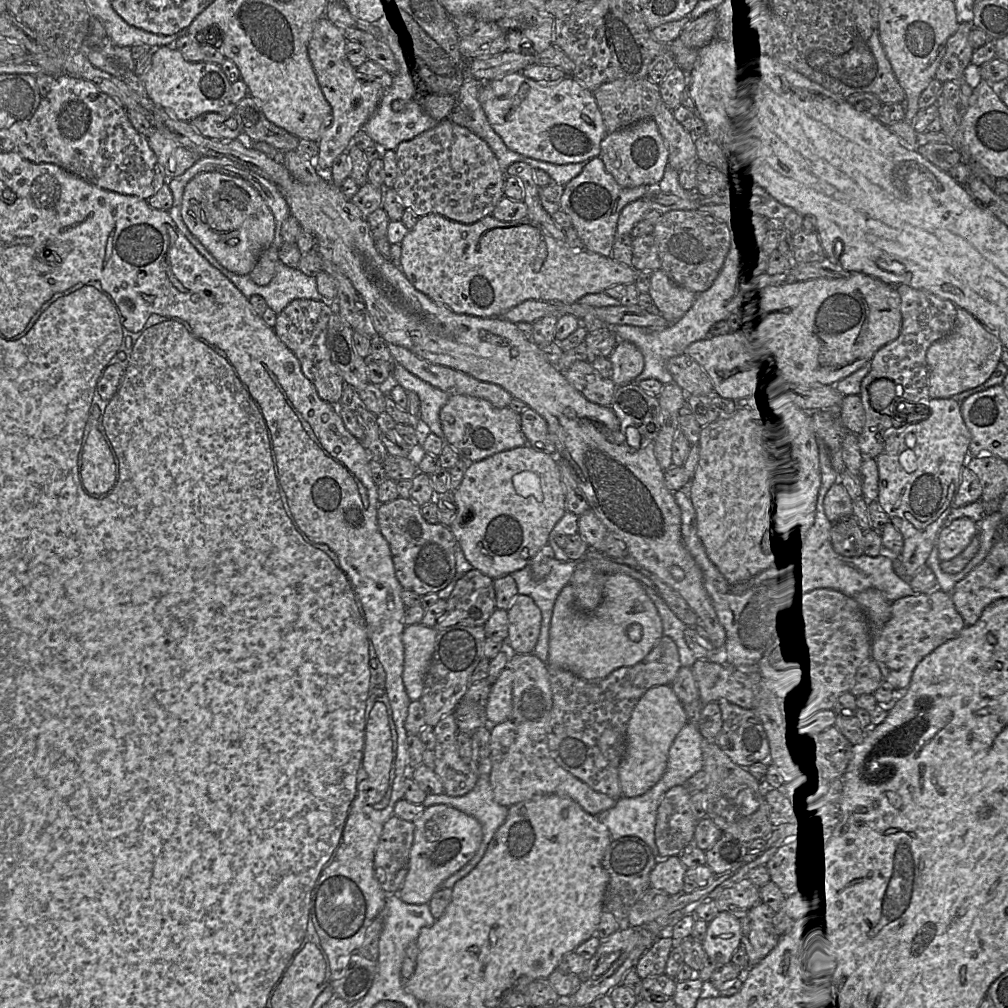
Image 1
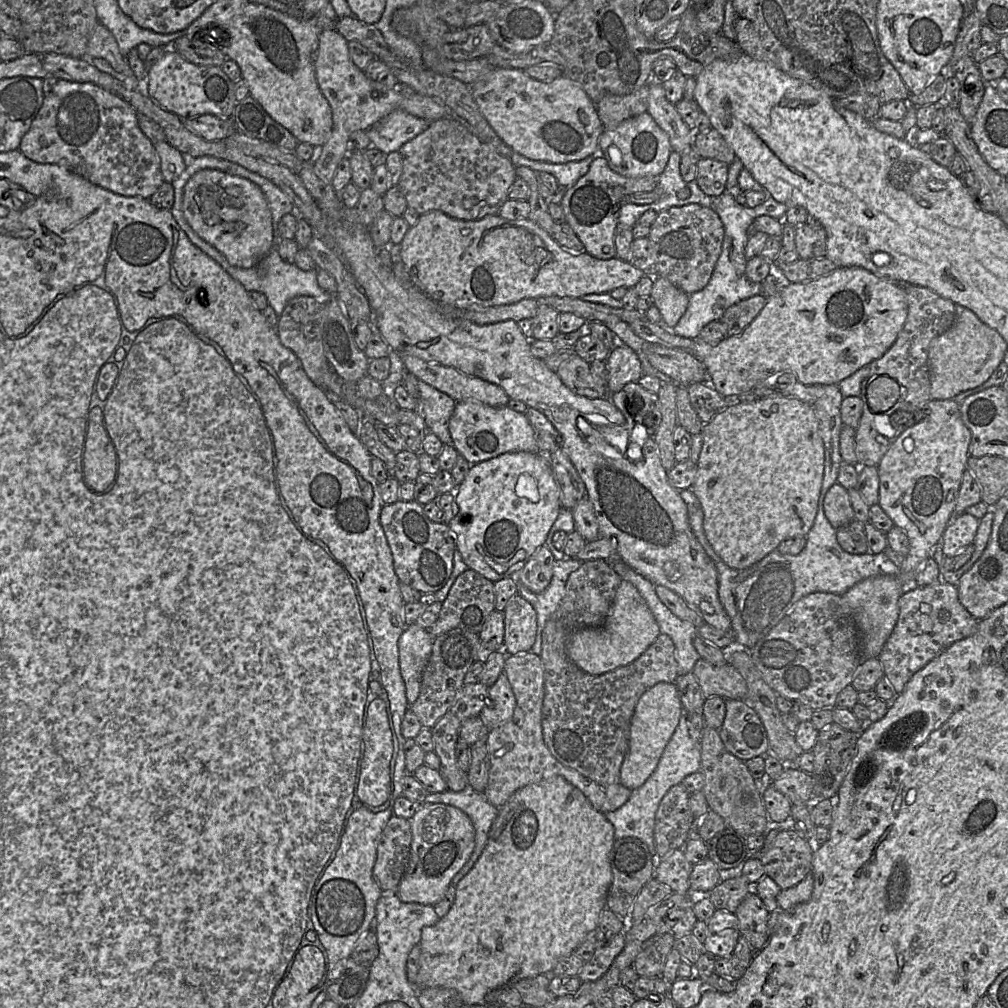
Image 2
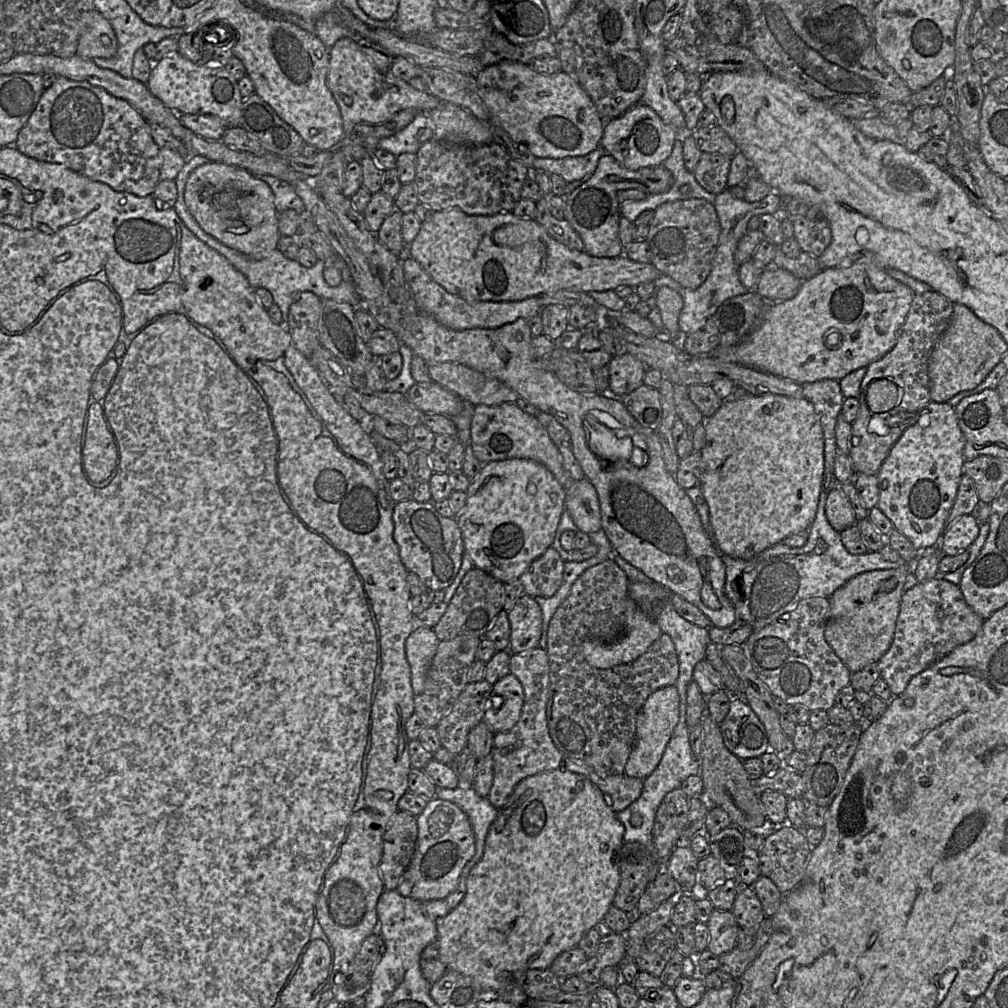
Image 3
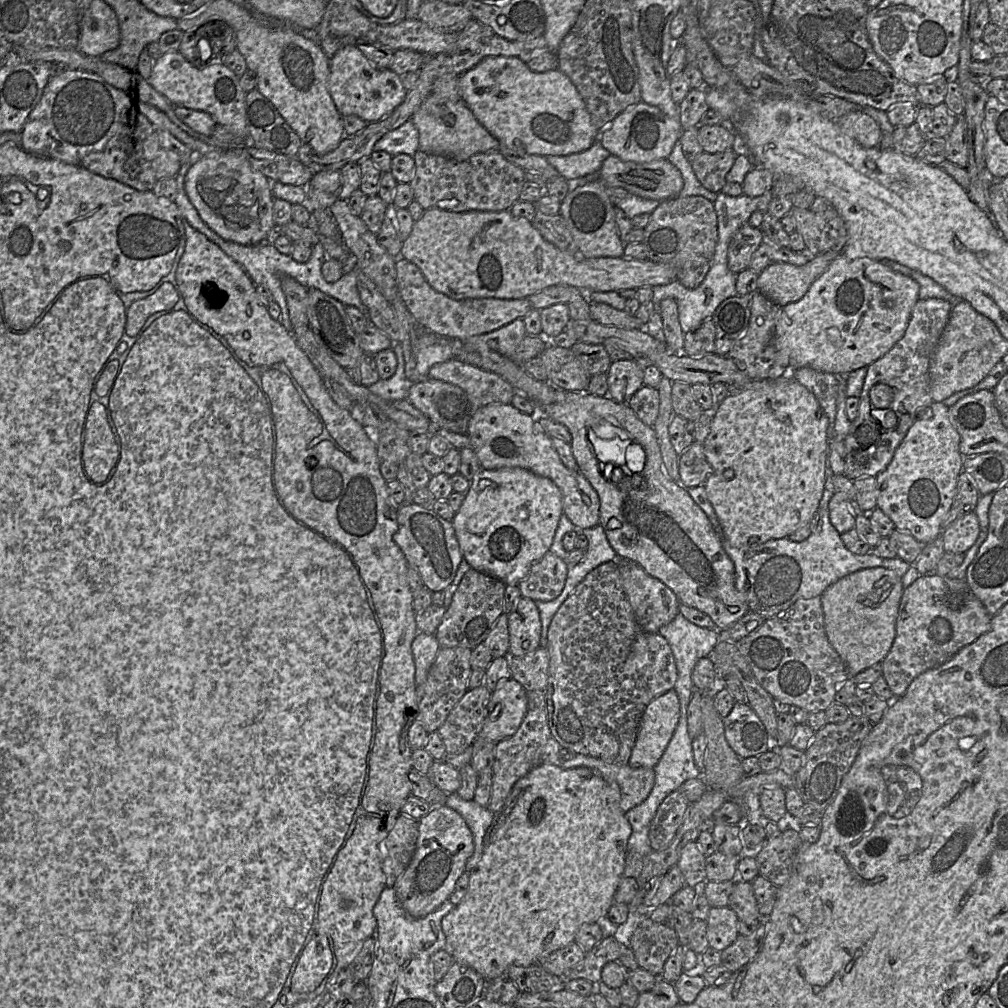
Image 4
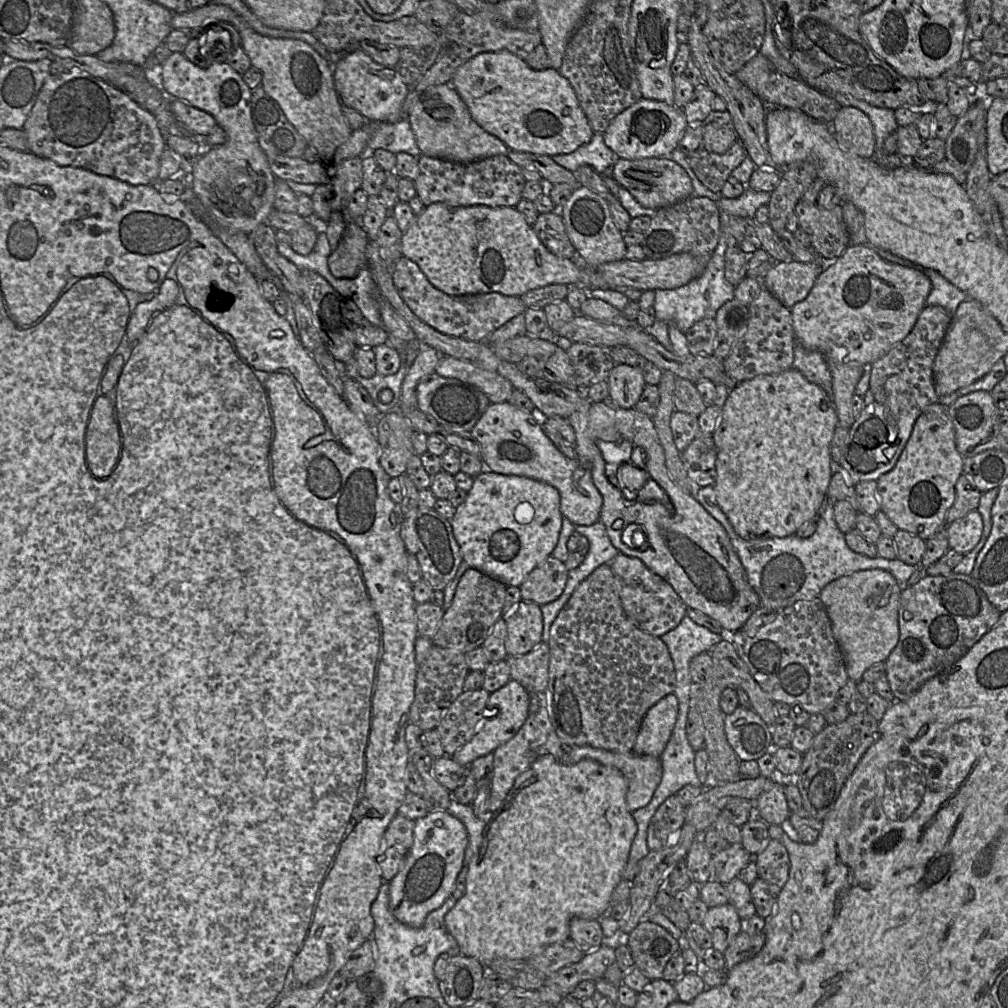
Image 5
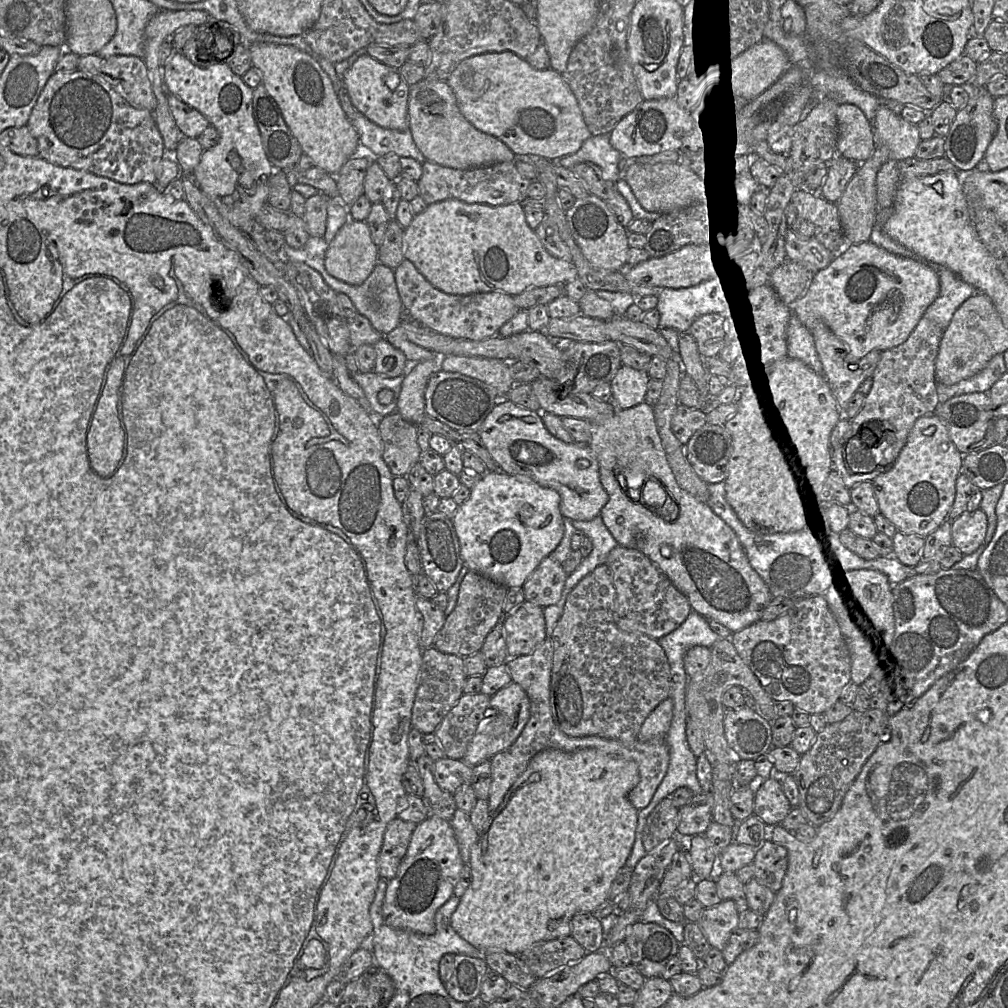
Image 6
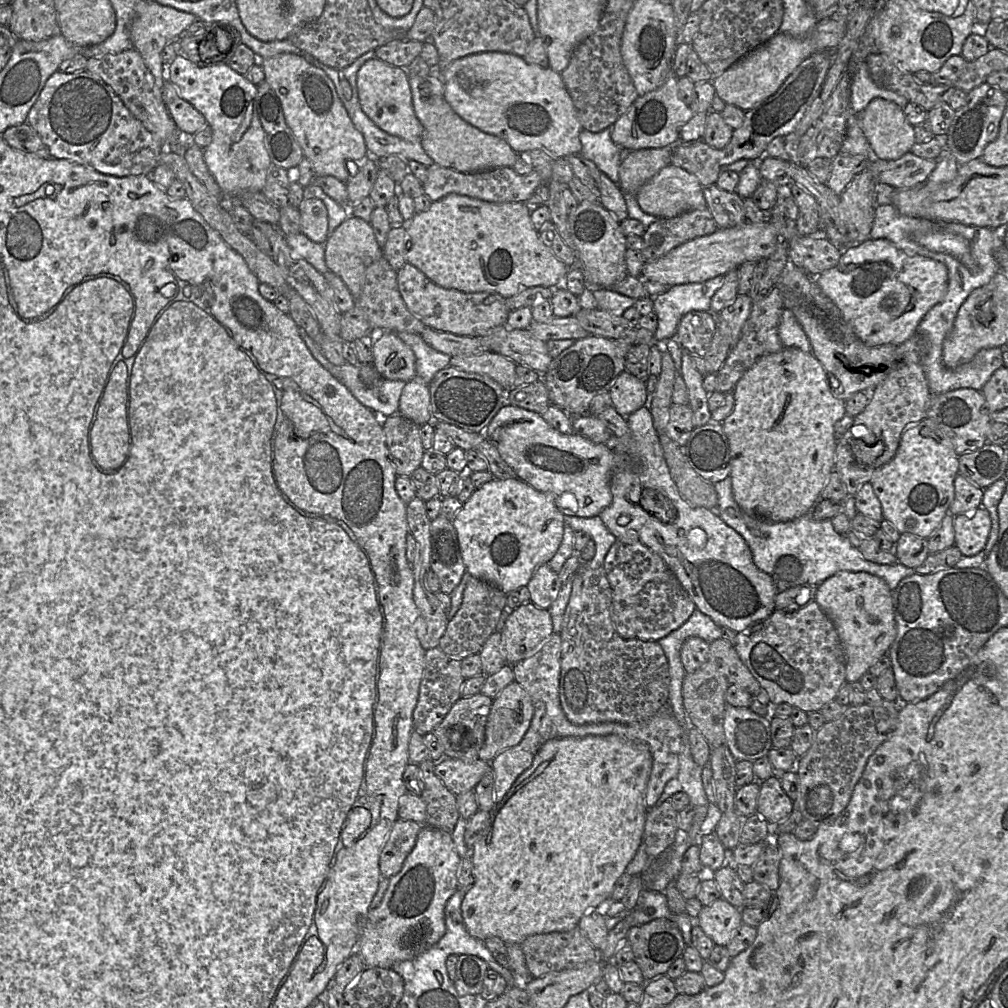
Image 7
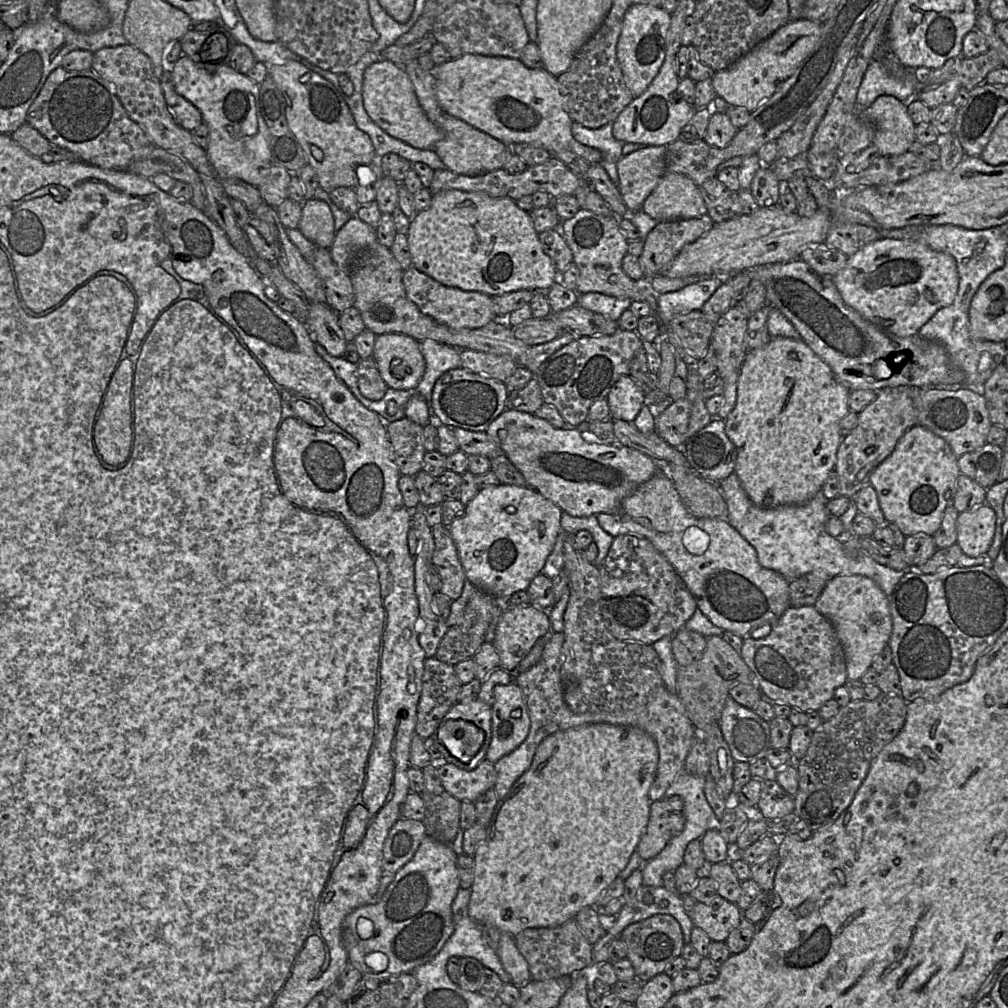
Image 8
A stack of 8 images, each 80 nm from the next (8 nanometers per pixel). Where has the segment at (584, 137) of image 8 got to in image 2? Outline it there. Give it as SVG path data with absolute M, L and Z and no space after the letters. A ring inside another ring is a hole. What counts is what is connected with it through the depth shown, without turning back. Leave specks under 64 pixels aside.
M598 149L592 155L581 161L570 161L567 163L548 163L530 159L528 166L537 173L548 172L556 177L561 188L571 187L580 177L585 175L590 167L591 162L601 156L601 150Z

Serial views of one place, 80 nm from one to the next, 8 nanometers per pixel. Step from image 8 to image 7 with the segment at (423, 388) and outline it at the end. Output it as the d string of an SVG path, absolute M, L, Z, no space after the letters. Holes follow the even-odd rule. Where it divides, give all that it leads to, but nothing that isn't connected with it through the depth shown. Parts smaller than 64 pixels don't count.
M408 332L396 333L414 352L416 357L416 376L429 384L435 374L450 366L451 356L429 346L420 335Z

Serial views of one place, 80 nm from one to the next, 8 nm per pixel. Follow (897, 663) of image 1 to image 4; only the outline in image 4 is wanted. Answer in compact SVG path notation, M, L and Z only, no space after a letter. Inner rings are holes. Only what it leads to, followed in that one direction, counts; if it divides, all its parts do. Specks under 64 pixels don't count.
M935 573L919 576L903 590L896 619L895 639L881 662L882 676L893 695L903 696L914 678L944 664L960 649L987 632L991 619L992 615L965 580Z

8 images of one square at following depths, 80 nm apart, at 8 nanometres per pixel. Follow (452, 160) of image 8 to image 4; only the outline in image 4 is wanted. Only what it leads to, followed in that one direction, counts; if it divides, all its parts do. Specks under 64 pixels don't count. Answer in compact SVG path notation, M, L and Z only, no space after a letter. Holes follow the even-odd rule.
M429 94L411 119L419 131L419 150L423 152L466 160L478 153L499 150L499 141L475 118L463 100L451 101L447 97Z

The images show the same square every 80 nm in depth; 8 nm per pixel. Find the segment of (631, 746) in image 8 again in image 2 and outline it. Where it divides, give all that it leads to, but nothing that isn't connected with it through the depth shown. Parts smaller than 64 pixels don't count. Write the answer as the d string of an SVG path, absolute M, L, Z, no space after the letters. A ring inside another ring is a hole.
M553 776L516 791L501 807L492 824L488 841L479 860L469 873L457 884L455 900L448 913L432 925L422 929L420 968L415 982L417 989L444 987L456 990L464 1005L497 1005L501 993L519 980L550 974L557 963L572 954L590 932L597 931L600 915L607 906L607 898L613 880L609 855L616 841L614 826L604 813L597 811L581 790L562 776Z

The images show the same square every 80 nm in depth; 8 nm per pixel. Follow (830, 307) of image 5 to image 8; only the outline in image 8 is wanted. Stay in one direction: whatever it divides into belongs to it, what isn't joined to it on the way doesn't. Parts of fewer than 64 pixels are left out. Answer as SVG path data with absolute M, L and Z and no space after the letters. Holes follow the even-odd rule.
M881 238L867 244L855 254L848 257L845 267L832 276L832 281L839 291L845 304L857 311L865 320L871 322L880 330L885 331L891 335L898 337L909 337L918 334L919 329L925 323L927 323L939 309L947 307L953 303L958 291L959 275L957 271L956 260L950 254L935 251L920 241Z

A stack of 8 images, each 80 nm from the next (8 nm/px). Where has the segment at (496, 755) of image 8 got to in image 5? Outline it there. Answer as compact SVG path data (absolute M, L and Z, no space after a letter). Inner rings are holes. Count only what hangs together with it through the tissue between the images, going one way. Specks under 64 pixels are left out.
M510 679L506 685L490 694L477 733L470 742L458 749L451 757L460 765L469 767L476 759L494 752L519 732L528 717L528 710L529 695L527 691L519 682ZM490 708L497 708L498 714L491 717Z

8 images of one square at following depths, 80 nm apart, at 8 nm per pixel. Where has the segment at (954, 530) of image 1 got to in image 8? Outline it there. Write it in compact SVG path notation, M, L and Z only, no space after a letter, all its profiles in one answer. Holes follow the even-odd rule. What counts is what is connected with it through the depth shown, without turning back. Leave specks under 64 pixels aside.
M984 502L973 510L959 513L956 520L956 543L969 557L987 555L995 529L996 513Z

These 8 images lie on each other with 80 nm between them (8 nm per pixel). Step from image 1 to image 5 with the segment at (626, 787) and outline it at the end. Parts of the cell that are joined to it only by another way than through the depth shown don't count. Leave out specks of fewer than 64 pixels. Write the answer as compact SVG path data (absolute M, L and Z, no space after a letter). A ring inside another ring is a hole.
M670 693L645 714L633 749L636 755L660 758L678 717L678 699Z

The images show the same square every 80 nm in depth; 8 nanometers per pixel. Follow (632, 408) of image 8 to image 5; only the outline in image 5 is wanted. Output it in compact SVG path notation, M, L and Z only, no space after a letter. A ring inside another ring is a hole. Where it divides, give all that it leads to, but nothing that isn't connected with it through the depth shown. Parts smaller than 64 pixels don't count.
M615 364L608 378L609 402L621 408L634 408L646 386L642 368Z

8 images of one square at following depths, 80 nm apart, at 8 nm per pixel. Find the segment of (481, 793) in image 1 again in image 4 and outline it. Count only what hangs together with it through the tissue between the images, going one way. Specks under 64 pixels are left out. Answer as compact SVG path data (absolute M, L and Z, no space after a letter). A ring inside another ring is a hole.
M456 792L447 795L445 804L464 818L473 834L474 853L467 861L465 868L465 871L470 873L482 858L484 836L493 821L494 813L474 800L462 799Z

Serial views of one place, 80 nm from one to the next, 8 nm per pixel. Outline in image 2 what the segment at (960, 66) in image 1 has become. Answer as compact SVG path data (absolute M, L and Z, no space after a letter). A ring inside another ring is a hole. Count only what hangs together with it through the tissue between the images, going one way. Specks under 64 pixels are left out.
M975 10L968 12L964 16L955 40L953 54L940 72L946 79L949 75L954 77L955 65L962 57L972 56L973 52L981 45L981 26L981 20Z

